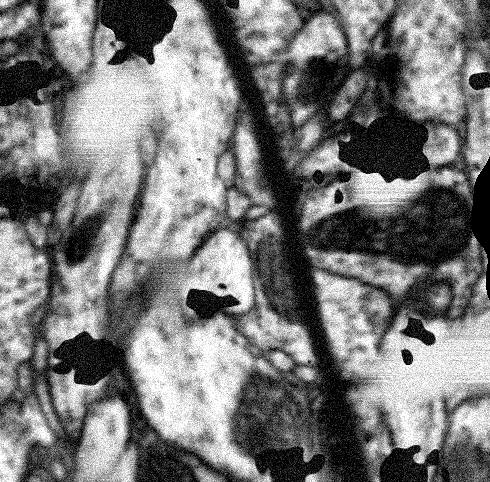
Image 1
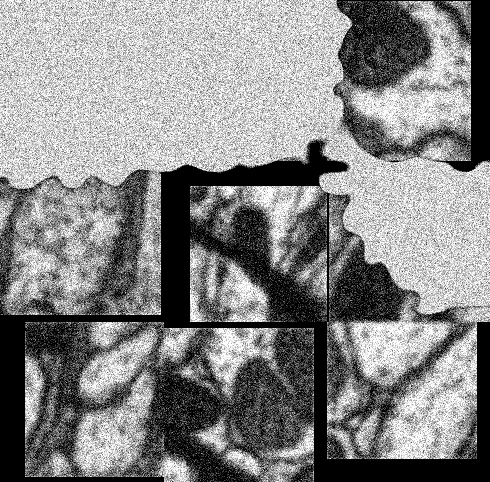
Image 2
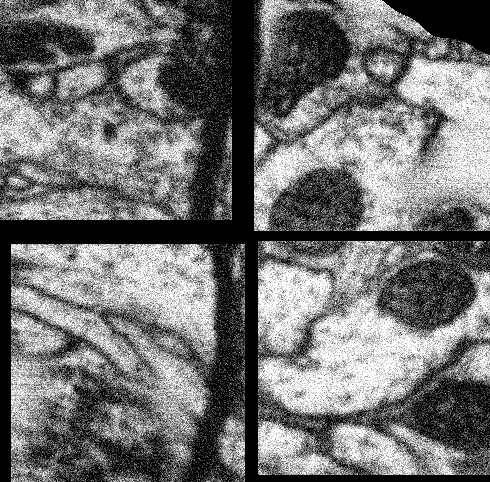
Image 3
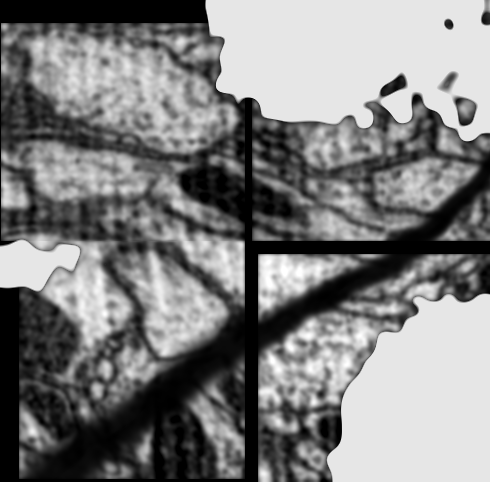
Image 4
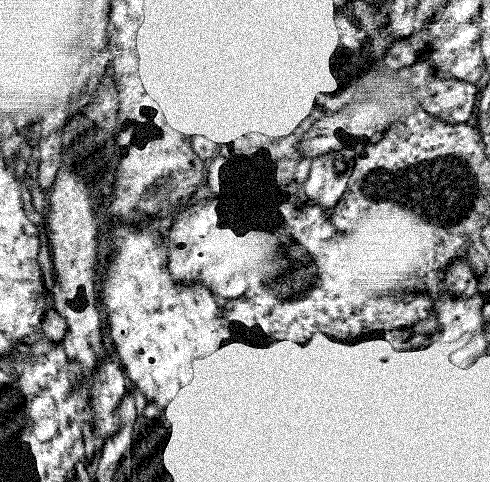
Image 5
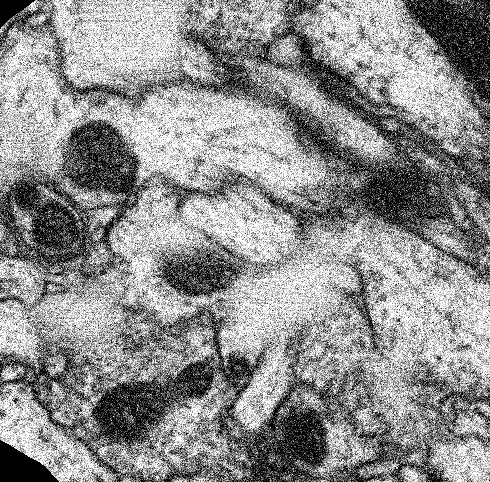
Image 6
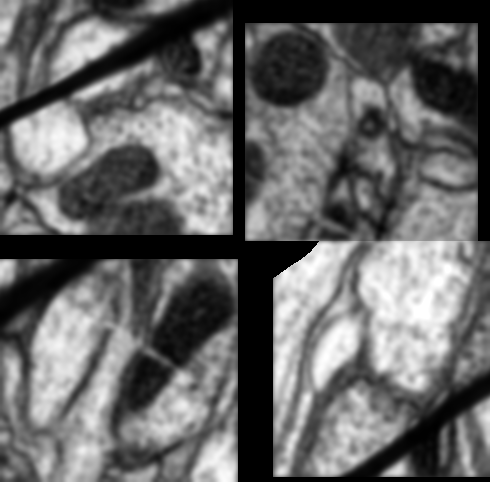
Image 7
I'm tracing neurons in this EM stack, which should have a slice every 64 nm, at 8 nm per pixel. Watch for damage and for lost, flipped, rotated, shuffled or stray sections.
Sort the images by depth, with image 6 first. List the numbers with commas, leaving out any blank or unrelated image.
6, 5, 3, 1, 4, 2, 7

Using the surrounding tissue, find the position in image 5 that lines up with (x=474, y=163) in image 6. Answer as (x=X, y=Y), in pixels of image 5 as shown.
(x=22, y=127)

